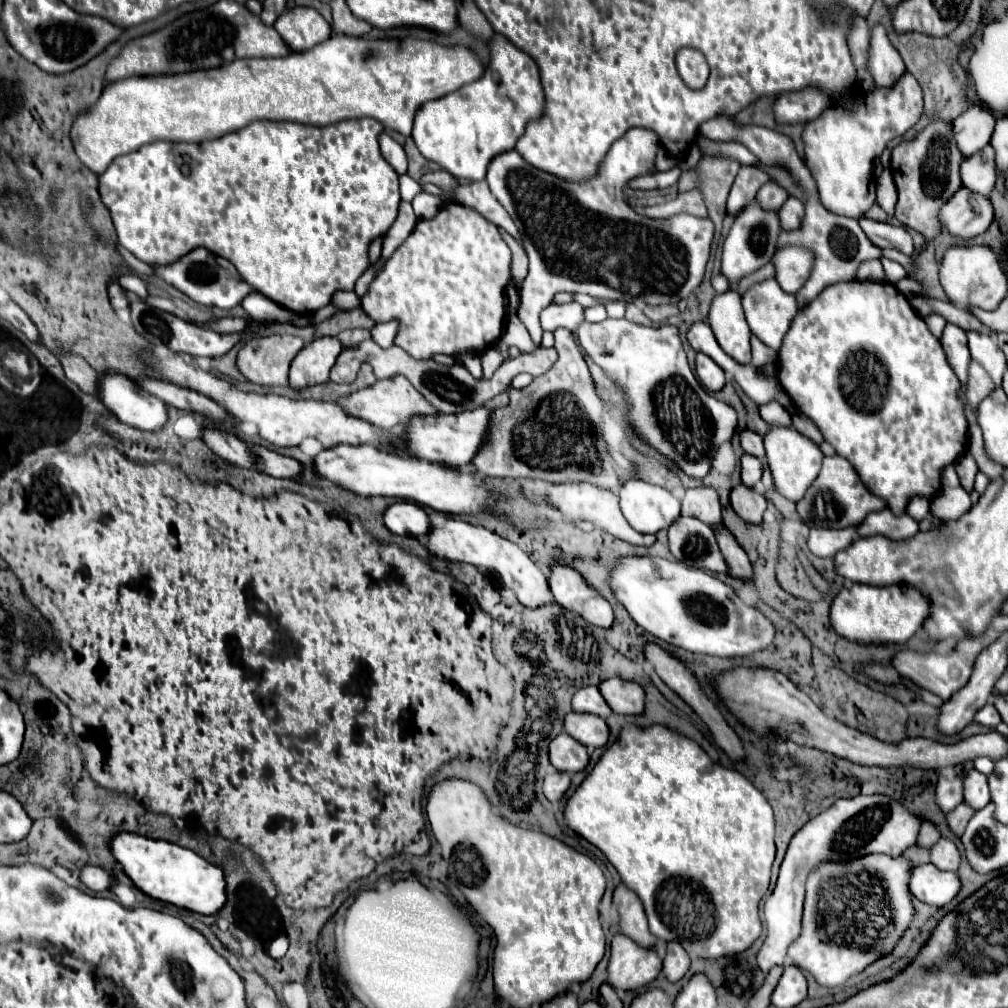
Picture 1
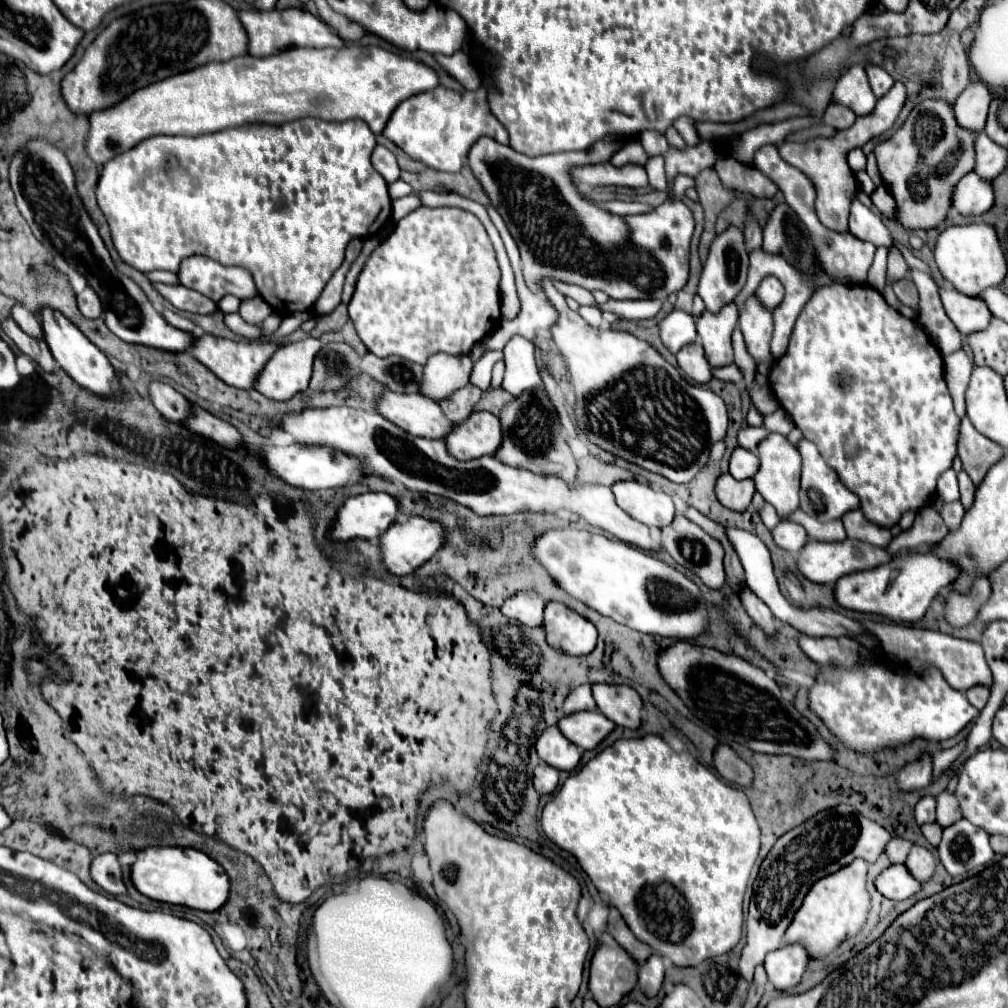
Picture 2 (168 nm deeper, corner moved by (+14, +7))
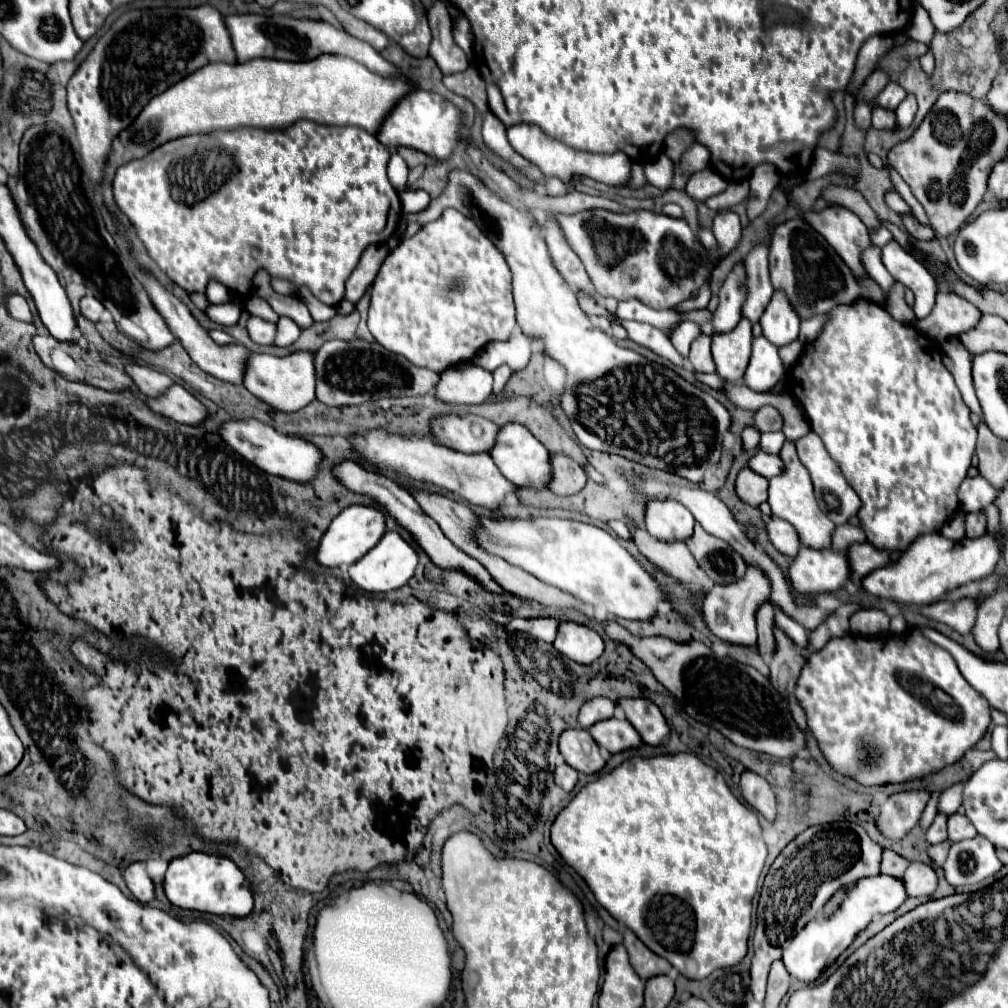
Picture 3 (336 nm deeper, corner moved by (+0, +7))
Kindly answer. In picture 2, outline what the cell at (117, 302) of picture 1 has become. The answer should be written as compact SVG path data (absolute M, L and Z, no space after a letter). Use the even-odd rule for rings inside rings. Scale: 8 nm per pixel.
M85 287L79 295L77 295L77 305L81 307L81 313L89 319L97 319L103 315L103 305L99 295L95 293L93 287Z

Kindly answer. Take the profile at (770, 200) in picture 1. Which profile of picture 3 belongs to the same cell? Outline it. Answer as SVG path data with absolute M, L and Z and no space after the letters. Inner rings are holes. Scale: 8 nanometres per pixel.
M757 245L745 259L747 297L741 307L741 317L749 319L751 323L757 323L761 319L765 307L773 297L767 257L769 257L769 249L765 245Z

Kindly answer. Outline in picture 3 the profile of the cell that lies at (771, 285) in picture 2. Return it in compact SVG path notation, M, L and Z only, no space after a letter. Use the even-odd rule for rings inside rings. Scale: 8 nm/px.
M779 291L773 295L773 299L759 323L763 327L763 337L769 343L773 343L775 347L789 345L797 339L799 317L795 315L795 311L791 311L787 297L779 295Z

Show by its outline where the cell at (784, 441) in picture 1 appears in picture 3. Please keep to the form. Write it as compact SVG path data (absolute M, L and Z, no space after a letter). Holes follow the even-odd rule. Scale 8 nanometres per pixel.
M785 441L783 451L779 455L785 461L785 471L783 471L783 475L769 479L769 505L771 505L773 515L791 523L799 535L799 541L805 547L829 549L831 547L831 535L835 531L835 523L831 519L827 519L827 515L823 515L823 511L819 509L815 495L813 495L811 477L807 475L807 469L799 463L795 445L791 441Z

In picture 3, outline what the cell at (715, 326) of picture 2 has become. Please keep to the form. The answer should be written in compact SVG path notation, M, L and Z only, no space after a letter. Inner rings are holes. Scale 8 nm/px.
M741 319L739 325L723 335L713 335L713 359L717 373L733 385L745 385L744 375L751 357L751 323Z

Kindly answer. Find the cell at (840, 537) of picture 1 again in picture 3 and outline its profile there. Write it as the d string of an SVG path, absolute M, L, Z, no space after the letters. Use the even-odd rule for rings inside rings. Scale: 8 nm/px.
M771 517L771 521L765 523L765 529L767 529L767 535L769 535L769 541L775 545L777 551L781 551L783 555L789 555L789 557L795 557L801 543L795 535L795 529L779 519L779 517Z

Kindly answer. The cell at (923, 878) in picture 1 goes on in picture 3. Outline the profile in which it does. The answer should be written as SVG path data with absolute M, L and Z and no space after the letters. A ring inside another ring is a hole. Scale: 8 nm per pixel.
M877 875L877 877L863 877L859 881L855 881L843 903L825 919L813 919L809 921L793 939L793 943L789 945L789 949L783 953L783 963L789 971L791 977L811 983L815 981L821 971L825 967L829 967L857 937L859 931L863 931L871 919L879 913L891 913L895 911L903 901L907 899L905 891L903 891L903 883L901 879L891 879L889 875Z

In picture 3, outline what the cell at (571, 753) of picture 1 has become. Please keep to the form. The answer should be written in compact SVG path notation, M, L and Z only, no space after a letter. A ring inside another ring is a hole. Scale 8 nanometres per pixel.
M569 729L559 739L559 751L567 765L585 773L599 773L605 767L605 755L601 753L599 745L593 741L589 731L583 729Z

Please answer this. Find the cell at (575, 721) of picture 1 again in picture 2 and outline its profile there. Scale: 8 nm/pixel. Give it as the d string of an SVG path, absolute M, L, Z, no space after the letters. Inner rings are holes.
M581 711L565 715L559 719L557 727L581 751L589 751L595 749L613 731L615 723L599 711Z

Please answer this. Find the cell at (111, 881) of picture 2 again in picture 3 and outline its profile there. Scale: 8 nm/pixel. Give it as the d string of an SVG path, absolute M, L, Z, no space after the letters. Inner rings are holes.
M133 863L123 871L125 883L129 887L129 891L141 901L141 903L149 903L151 899L155 899L155 885L151 881L151 877L147 875L147 869L143 863Z

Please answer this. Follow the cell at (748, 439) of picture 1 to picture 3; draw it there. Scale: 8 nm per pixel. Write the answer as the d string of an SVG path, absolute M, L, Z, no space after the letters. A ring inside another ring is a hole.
M767 433L761 435L761 449L765 453L779 453L781 447L785 443L785 435L783 433Z

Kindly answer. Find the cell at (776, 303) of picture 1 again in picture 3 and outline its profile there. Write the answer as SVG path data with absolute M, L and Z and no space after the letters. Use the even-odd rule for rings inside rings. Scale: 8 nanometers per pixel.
M753 339L753 355L745 371L745 383L757 393L769 393L785 375L783 363L779 359L779 349L771 347L767 339Z

